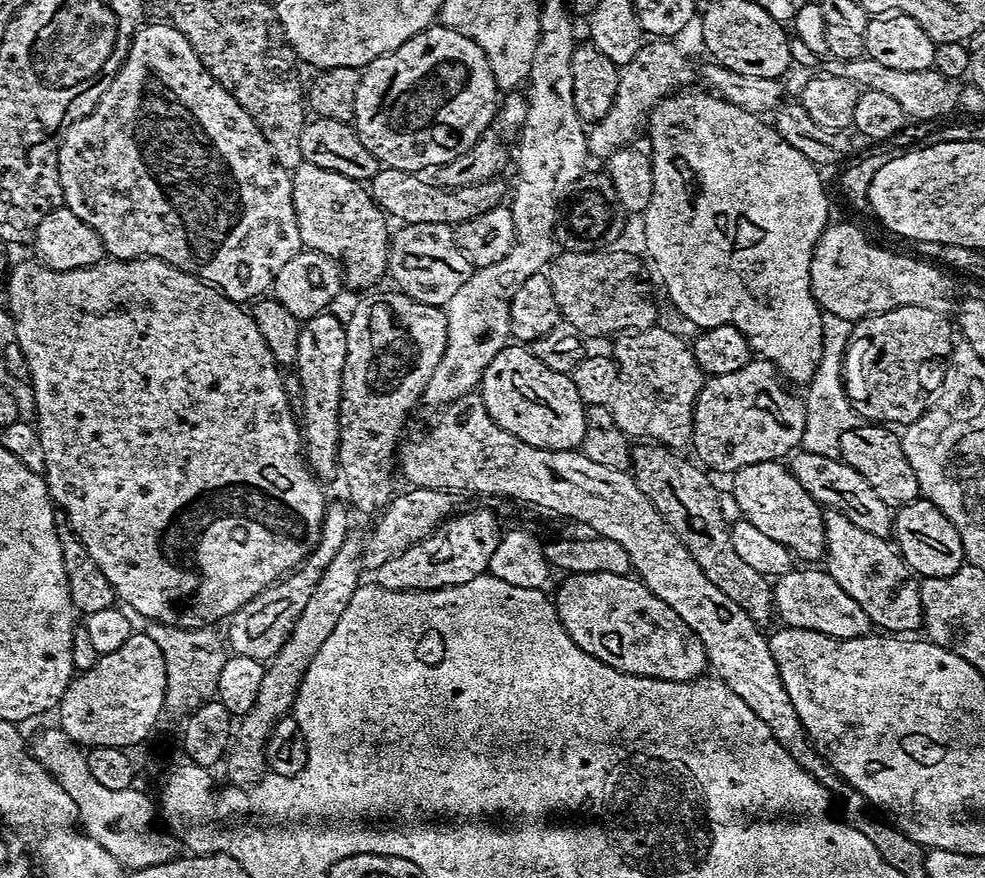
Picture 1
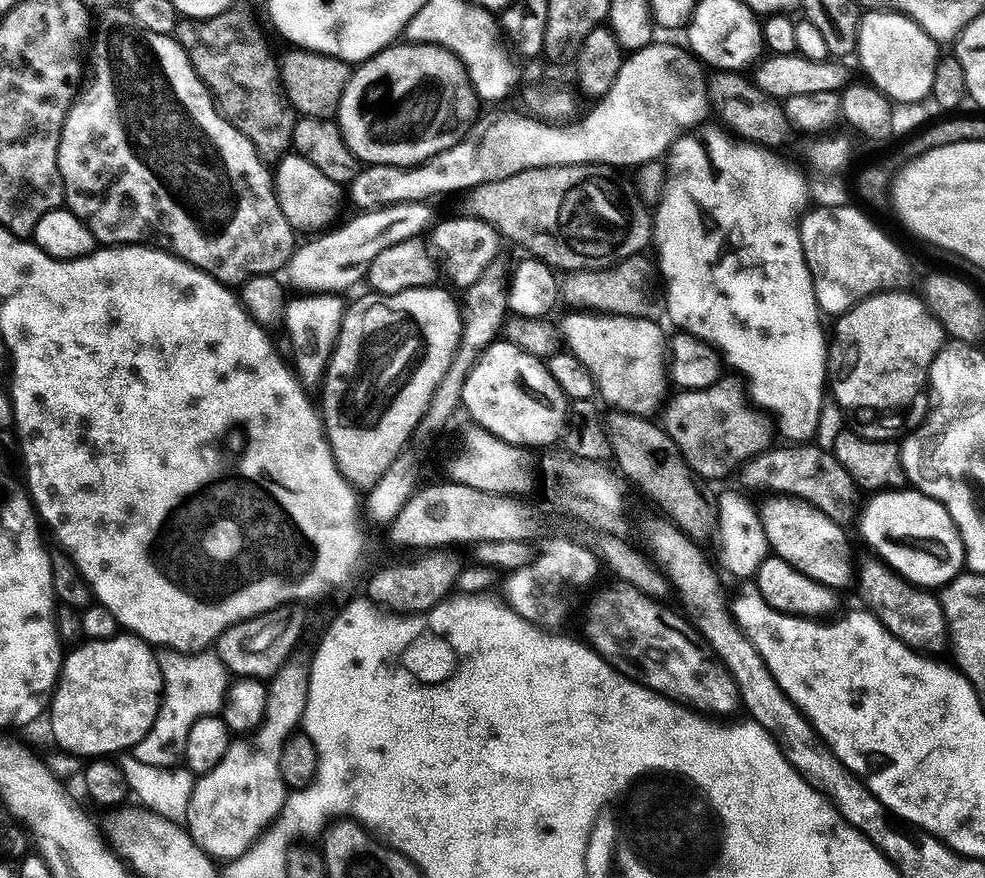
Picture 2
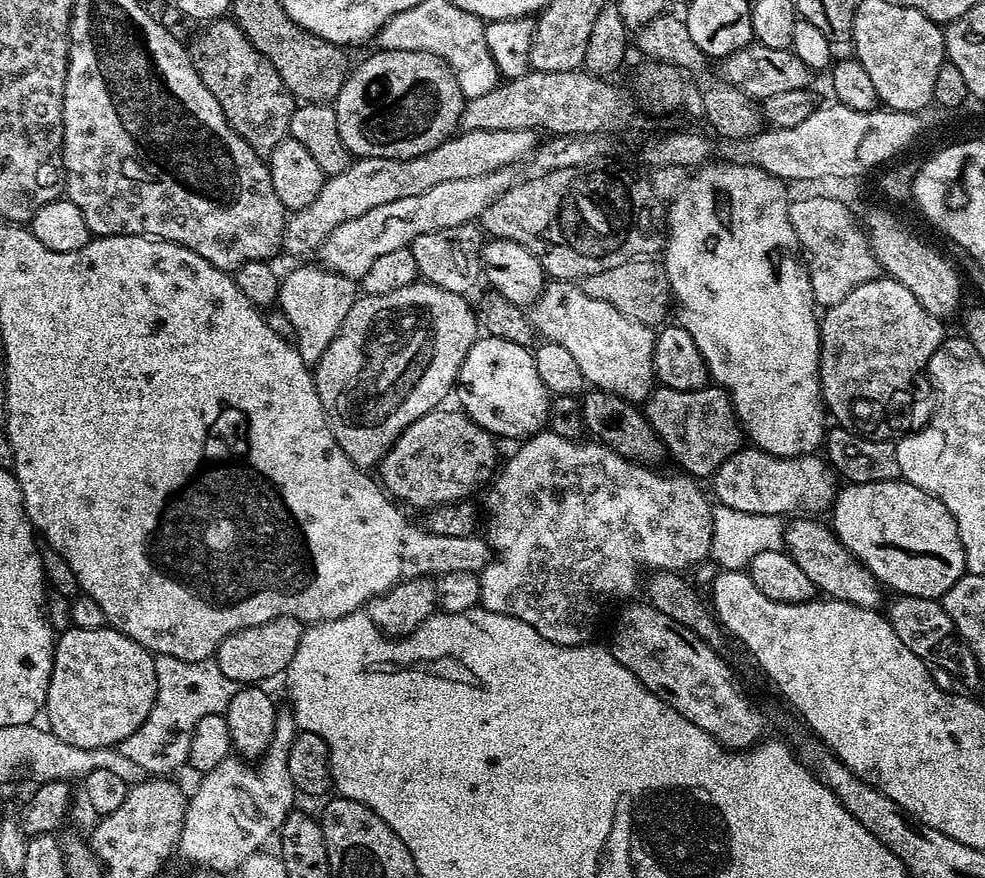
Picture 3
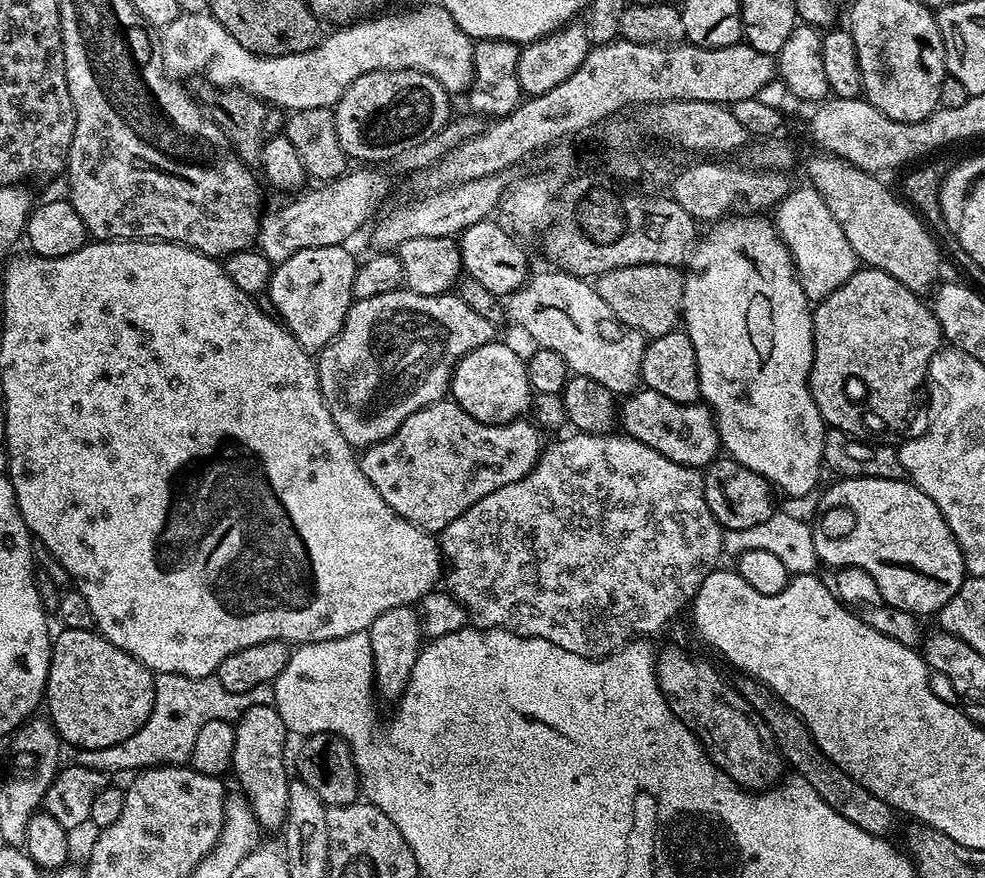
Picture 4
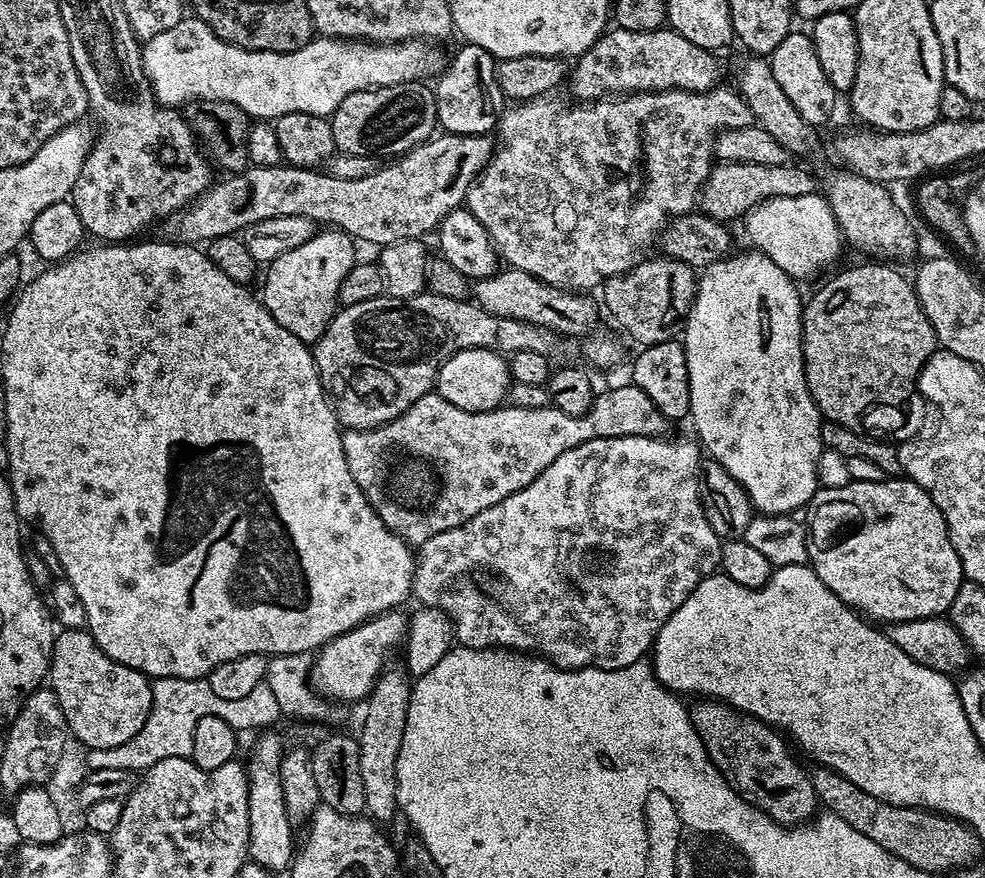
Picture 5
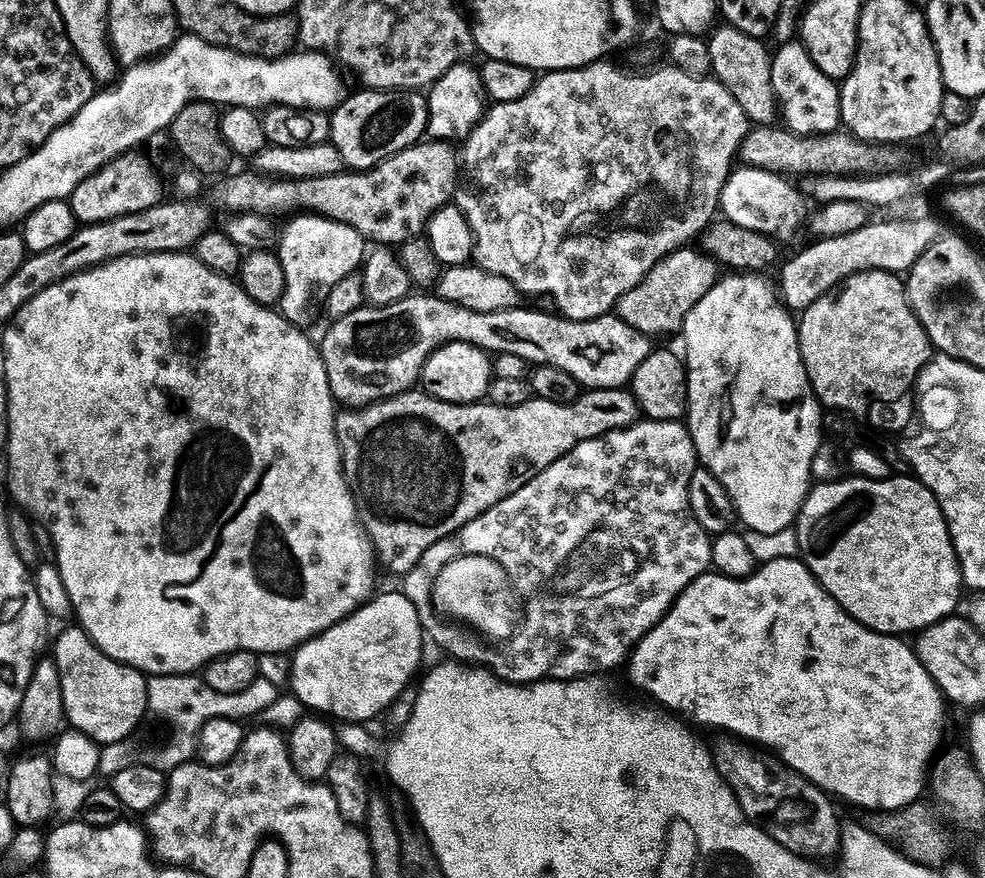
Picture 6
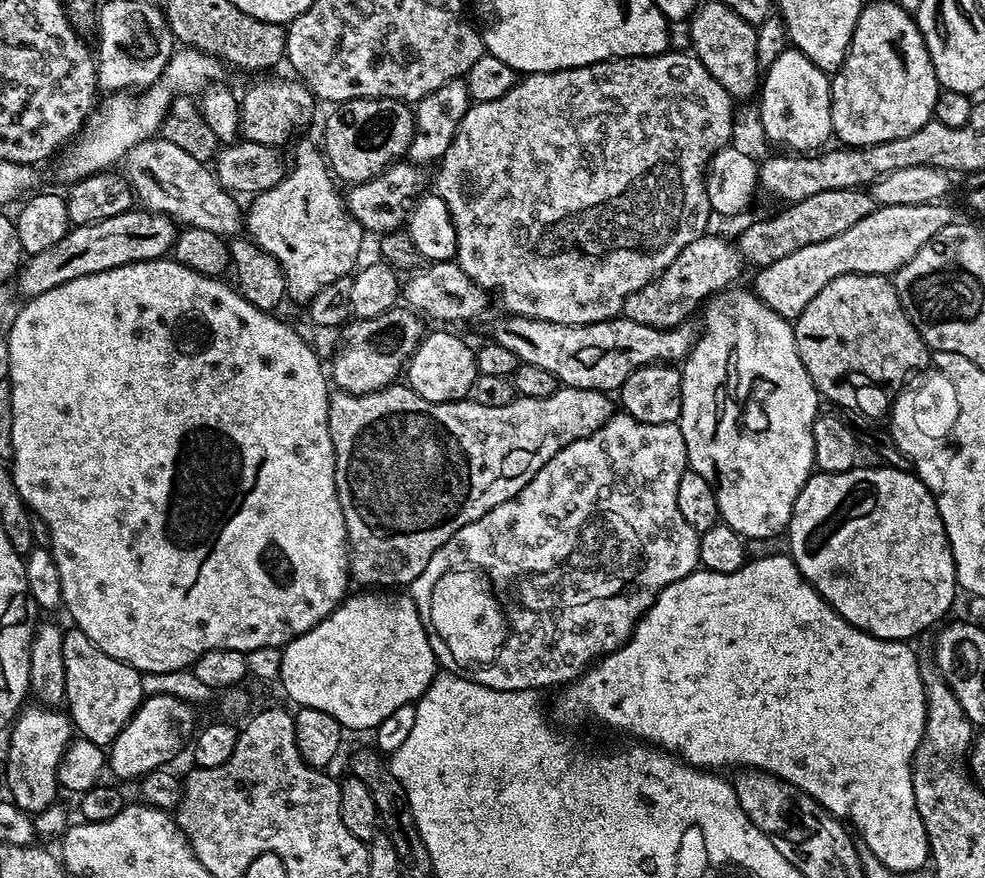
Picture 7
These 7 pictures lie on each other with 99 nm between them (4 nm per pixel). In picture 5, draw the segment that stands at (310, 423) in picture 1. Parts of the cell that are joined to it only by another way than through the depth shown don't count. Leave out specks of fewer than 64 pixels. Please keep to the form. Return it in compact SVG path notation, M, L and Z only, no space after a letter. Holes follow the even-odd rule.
M320 230L314 238L310 238L310 242L302 242L302 246L294 246L294 250L282 254L267 265L268 277L264 280L262 303L264 309L274 318L274 322L290 330L290 334L294 334L294 338L298 338L304 344L315 345L338 311L338 290L342 286L342 278L346 278L346 274L350 274L352 267L358 263L355 246L357 247L353 237L347 232Z

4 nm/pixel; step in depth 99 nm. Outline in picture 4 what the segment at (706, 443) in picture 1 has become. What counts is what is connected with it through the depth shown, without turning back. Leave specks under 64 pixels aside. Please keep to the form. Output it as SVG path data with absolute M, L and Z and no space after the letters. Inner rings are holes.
M641 387L623 397L618 408L618 424L623 435L631 436L632 439L650 446L650 450L658 450L658 454L670 458L670 462L678 462L687 468L703 470L722 452L716 417L712 415L712 409L703 402L670 402L670 398L663 394Z

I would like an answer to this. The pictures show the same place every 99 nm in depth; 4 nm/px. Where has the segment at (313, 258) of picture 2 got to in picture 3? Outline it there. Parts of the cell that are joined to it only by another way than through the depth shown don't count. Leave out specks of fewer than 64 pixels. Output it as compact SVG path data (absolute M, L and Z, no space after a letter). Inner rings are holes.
M499 168L488 175L444 182L431 187L426 194L376 206L334 230L316 253L317 259L327 272L338 273L353 282L362 280L375 259L393 250L409 247L419 235L475 223L488 206L518 182L518 176L514 173L512 168Z

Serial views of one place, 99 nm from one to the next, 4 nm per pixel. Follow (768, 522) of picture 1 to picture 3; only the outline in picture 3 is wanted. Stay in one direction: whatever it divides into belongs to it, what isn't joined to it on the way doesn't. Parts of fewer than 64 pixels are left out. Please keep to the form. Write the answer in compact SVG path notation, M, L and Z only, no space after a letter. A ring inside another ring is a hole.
M796 518L786 528L786 551L794 562L798 562L798 570L810 578L817 593L825 597L850 602L859 608L879 609L882 585L873 576L870 569L860 563L852 553L847 552L842 542L827 523L819 524L816 518Z

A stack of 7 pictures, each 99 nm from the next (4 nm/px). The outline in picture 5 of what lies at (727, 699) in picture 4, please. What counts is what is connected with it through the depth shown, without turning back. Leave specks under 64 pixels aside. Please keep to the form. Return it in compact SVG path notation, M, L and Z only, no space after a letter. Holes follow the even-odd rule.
M704 698L699 702L701 704L693 703L690 708L692 725L698 738L702 738L714 766L728 779L728 785L736 789L746 803L754 805L755 808L761 808L771 820L776 820L779 824L799 826L811 821L818 812L818 801L814 794L812 778L806 768L804 772L803 766L788 753L788 748L784 745L785 737L777 729L762 723L761 720L747 716L745 712L739 712L737 708L731 708L727 702L711 698Z

